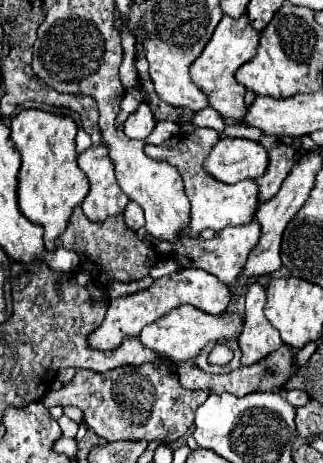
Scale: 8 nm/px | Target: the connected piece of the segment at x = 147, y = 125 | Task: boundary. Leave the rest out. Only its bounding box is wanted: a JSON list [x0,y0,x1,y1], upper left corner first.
[123,105,157,141]

